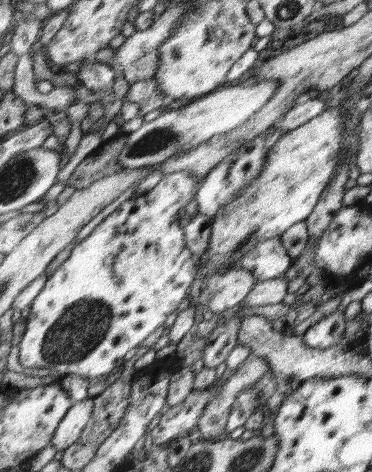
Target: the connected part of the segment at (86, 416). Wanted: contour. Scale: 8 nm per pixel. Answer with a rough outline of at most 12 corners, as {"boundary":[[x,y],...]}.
{"boundary":[[93,398],[69,410],[56,428],[55,450],[64,451],[81,436],[93,414]]}

